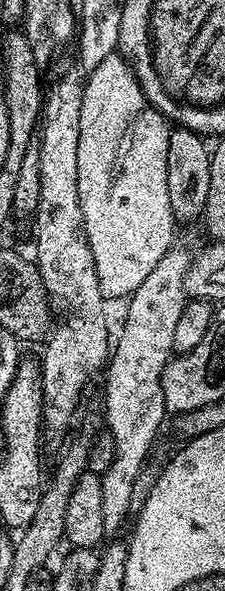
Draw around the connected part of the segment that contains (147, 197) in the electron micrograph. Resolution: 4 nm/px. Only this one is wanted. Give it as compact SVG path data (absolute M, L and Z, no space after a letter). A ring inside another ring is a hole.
M122 55L105 57L86 76L77 152L77 193L97 281L107 299L130 297L173 246L171 234L177 230L177 224L169 209L169 185L165 177L171 133L168 120L147 100Z

